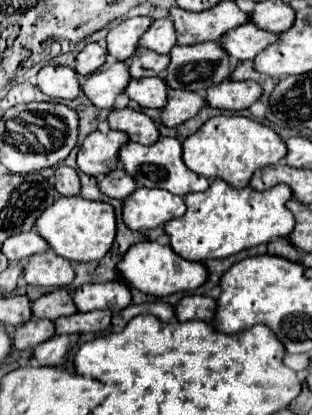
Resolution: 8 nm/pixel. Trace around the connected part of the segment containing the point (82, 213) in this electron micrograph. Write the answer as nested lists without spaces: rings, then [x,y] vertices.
[[[61,196],[37,218],[35,228],[59,256],[71,262],[95,262],[113,246],[117,232],[115,208],[107,202],[93,202],[81,196]]]

